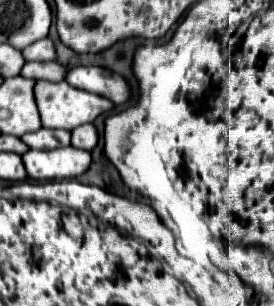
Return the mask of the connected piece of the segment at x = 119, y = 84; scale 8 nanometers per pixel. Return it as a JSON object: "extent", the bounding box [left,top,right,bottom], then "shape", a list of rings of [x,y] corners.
{"extent":[65,66,131,104],"shape":[[[101,66],[71,68],[65,74],[65,82],[75,86],[75,88],[105,96],[113,104],[123,104],[129,98],[129,92],[131,92],[121,74],[115,74],[115,72],[101,68]]]}

